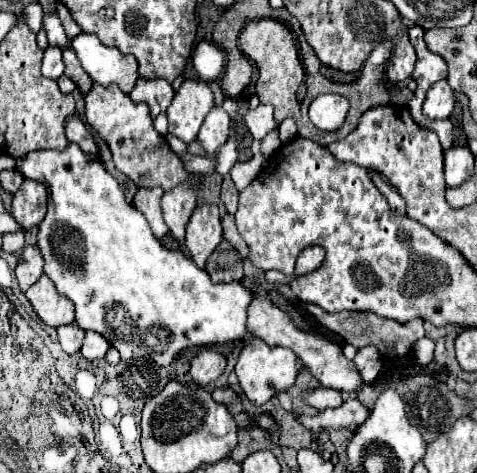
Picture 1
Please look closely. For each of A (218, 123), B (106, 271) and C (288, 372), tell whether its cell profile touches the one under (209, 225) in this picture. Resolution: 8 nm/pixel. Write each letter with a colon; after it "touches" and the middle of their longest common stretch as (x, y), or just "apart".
A: apart
B: touches (195, 263)
C: apart

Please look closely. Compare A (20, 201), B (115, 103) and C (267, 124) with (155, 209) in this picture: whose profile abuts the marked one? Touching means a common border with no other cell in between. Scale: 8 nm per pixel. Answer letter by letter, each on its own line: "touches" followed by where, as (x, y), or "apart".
A: apart
B: touches (152, 187)
C: apart

